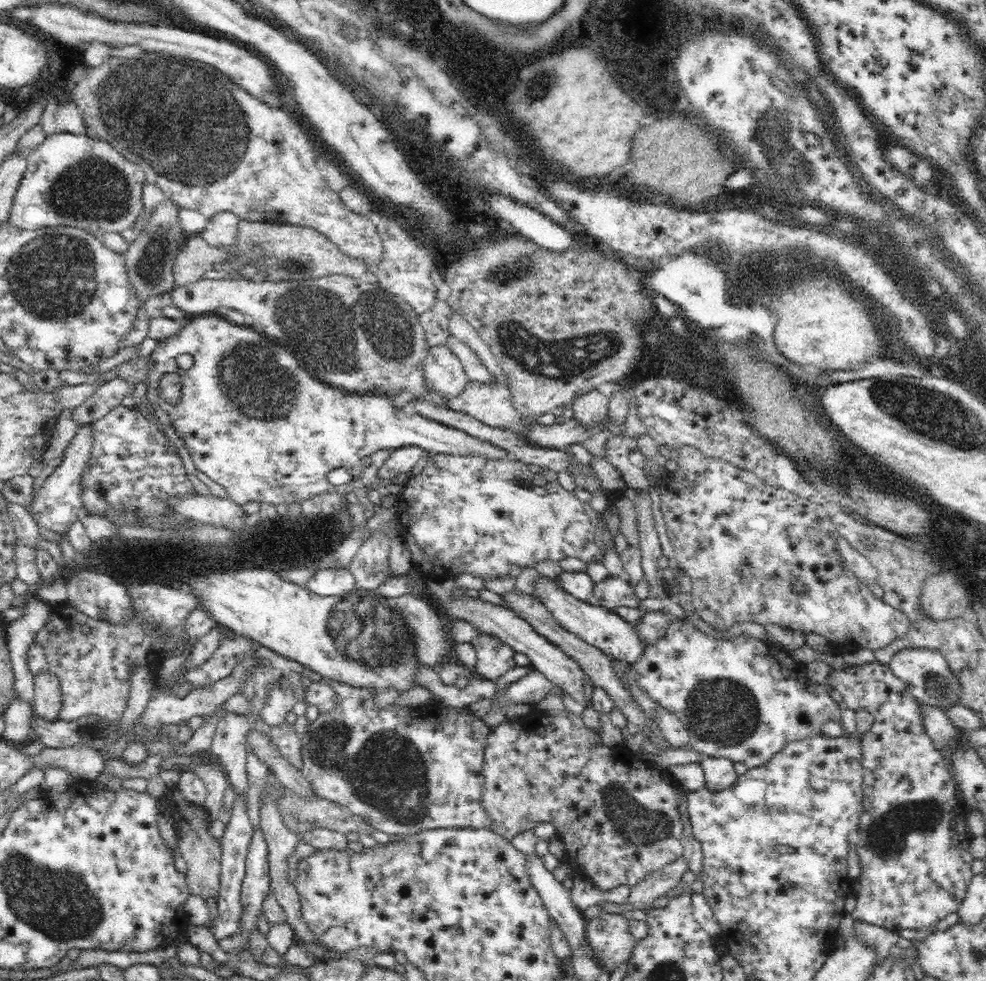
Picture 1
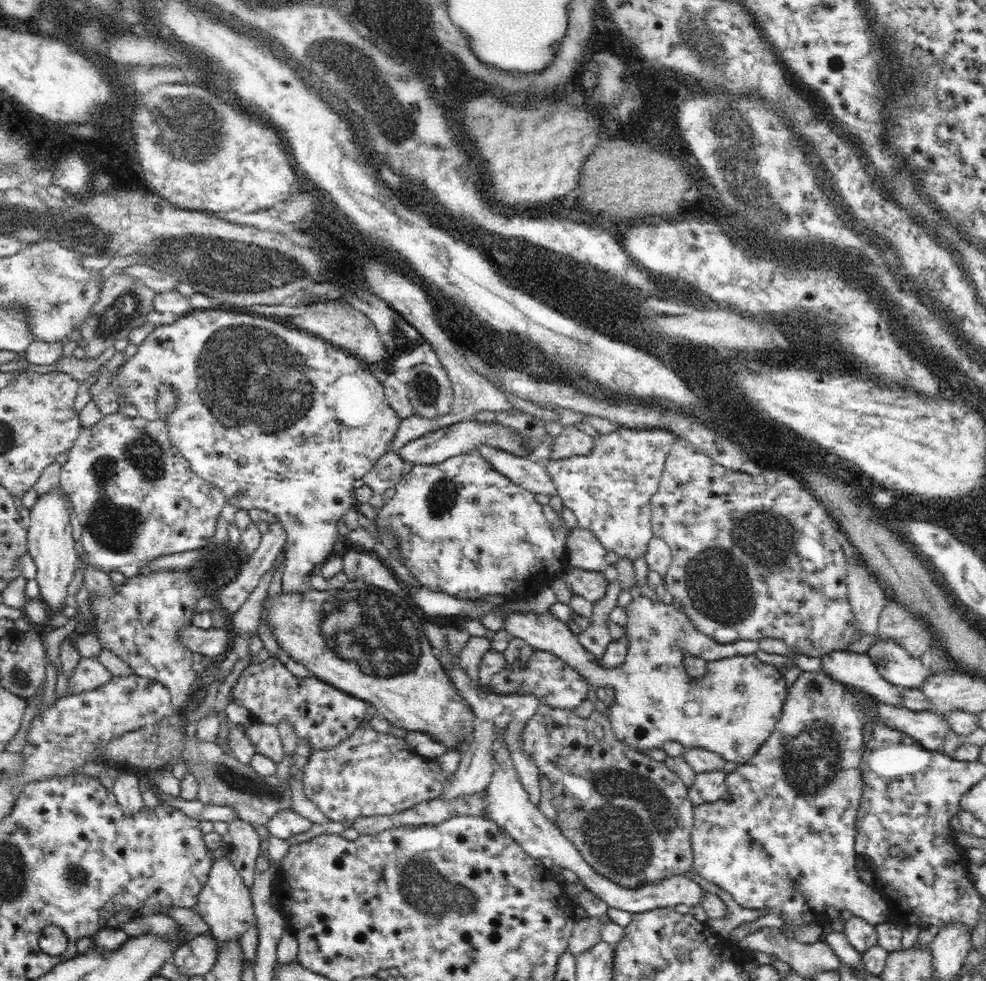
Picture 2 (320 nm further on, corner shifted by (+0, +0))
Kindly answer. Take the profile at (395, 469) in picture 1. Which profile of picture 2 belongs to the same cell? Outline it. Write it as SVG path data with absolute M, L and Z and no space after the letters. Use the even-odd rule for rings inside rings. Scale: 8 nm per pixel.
M477 417L464 419L459 423L436 430L436 432L428 432L422 438L408 442L399 450L399 455L403 462L410 462L414 465L429 465L442 462L451 456L470 454L474 451L480 452L487 449L500 449L516 452L520 456L532 457L529 434L514 430L511 426L506 426L498 421L490 422L485 419L480 420Z

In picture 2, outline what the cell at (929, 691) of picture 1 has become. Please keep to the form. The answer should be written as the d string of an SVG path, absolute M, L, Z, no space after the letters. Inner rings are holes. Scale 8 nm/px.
M882 639L871 646L869 657L878 667L881 677L903 693L912 689L924 689L925 682L933 675L925 656L913 655L892 639Z

